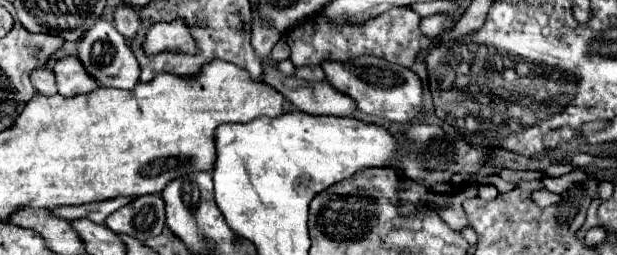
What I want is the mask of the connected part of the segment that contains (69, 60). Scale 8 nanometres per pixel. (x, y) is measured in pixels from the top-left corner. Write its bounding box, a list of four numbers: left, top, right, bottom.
[53,56,99,96]

